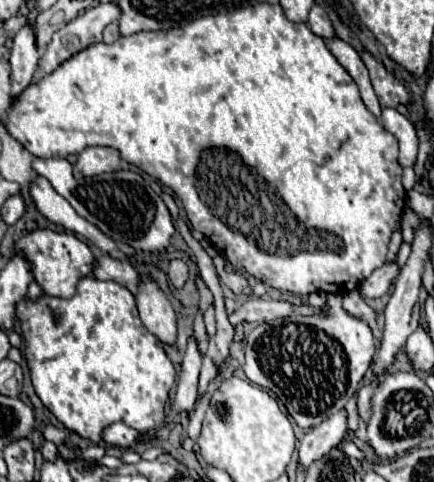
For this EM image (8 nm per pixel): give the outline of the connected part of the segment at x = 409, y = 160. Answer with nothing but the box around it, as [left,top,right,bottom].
[382,108,418,166]

